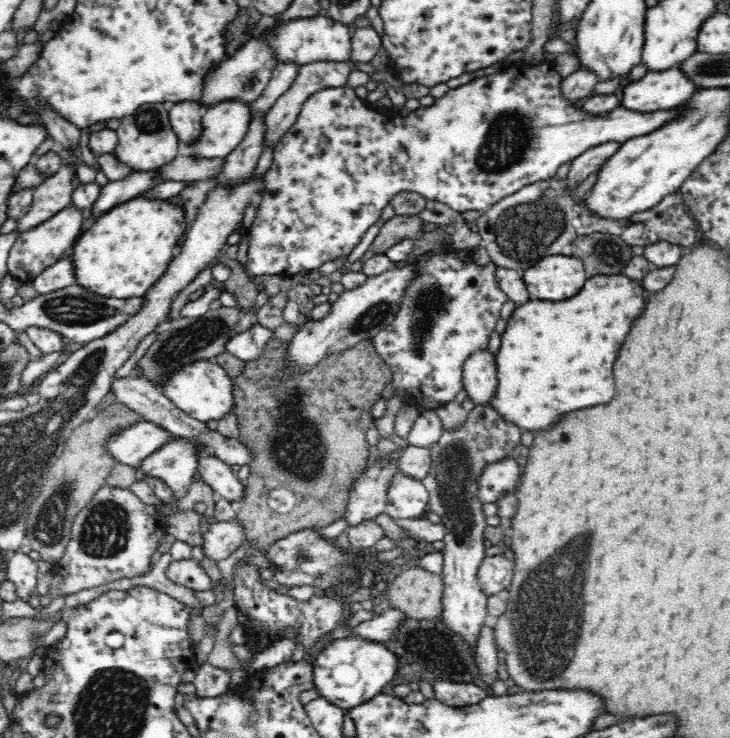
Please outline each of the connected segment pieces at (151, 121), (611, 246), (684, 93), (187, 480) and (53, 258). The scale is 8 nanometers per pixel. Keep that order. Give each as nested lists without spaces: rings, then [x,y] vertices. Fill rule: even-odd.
[[[164,103],[145,104],[121,119],[120,127],[116,131],[118,143],[113,154],[130,172],[159,170],[161,166],[167,165],[178,156],[182,145],[172,130],[168,106]]]
[[[594,232],[574,238],[567,251],[582,260],[592,276],[620,275],[634,256],[632,247],[618,235]]]
[[[680,67],[647,73],[639,81],[627,81],[620,90],[620,106],[632,111],[654,112],[685,104],[703,88]]]
[[[181,436],[174,437],[174,440],[168,441],[166,444],[162,445],[160,448],[157,448],[154,452],[152,452],[152,454],[150,454],[150,456],[147,456],[146,458],[144,458],[144,460],[140,461],[140,464],[136,468],[137,480],[147,483],[146,478],[153,478],[154,480],[159,480],[160,482],[164,482],[170,489],[173,490],[173,494],[175,494],[175,496],[177,496],[177,502],[174,505],[169,505],[169,506],[175,506],[176,504],[178,504],[178,500],[180,500],[180,498],[186,496],[186,494],[190,490],[190,486],[192,484],[192,478],[194,478],[194,474],[196,474],[196,472],[197,472],[197,458],[196,458],[195,454],[197,453],[198,447],[203,447],[203,446],[202,446],[202,444],[199,444],[199,442],[197,442],[197,440],[191,440],[191,438],[181,438]]]
[[[64,208],[56,216],[50,217],[42,224],[25,230],[14,242],[8,256],[8,272],[16,277],[20,283],[32,283],[33,280],[46,268],[70,253],[79,235],[84,230],[81,211],[77,208]]]

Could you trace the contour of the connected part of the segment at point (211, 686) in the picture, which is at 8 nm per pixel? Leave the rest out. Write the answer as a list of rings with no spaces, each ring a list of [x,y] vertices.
[[[208,662],[199,666],[193,680],[195,686],[194,697],[214,698],[222,693],[230,692],[229,684],[232,680],[232,671],[218,668]]]

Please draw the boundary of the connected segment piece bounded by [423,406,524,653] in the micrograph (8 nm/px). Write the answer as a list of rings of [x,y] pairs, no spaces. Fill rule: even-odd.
[[[475,406],[468,412],[466,424],[456,432],[442,430],[438,444],[430,448],[432,472],[423,480],[430,494],[430,506],[442,519],[446,528],[444,542],[444,568],[442,568],[445,586],[441,605],[442,622],[446,629],[460,636],[471,652],[477,652],[478,640],[486,627],[486,600],[477,579],[477,570],[485,558],[482,535],[487,527],[486,518],[478,503],[478,482],[480,471],[496,459],[510,457],[514,447],[522,438],[522,430],[514,423],[506,421],[492,406]]]

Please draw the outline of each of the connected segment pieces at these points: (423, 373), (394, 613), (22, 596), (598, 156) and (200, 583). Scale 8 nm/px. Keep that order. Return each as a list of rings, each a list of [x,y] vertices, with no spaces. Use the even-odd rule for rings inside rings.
[[[454,248],[432,249],[413,262],[413,275],[400,299],[398,312],[395,312],[392,322],[370,340],[384,364],[391,370],[393,396],[399,398],[403,406],[409,403],[420,413],[436,411],[444,403],[456,400],[456,396],[462,392],[462,368],[466,360],[474,352],[487,350],[490,336],[494,334],[501,318],[500,310],[509,299],[498,285],[496,272],[498,265],[495,263],[478,265],[472,260],[464,261]]]
[[[386,607],[384,614],[374,616],[372,620],[362,622],[362,624],[351,628],[349,636],[355,636],[355,638],[360,640],[385,643],[390,640],[392,634],[398,630],[398,626],[404,620],[408,620],[408,616],[405,616],[405,614],[395,608]]]
[[[27,550],[13,552],[7,571],[7,579],[16,587],[17,600],[28,602],[36,591],[38,569],[27,555]]]
[[[606,142],[586,149],[580,156],[571,160],[565,178],[565,188],[573,192],[590,174],[594,174],[605,163],[605,160],[608,160],[618,150],[620,145],[620,143]]]
[[[193,558],[186,561],[173,561],[165,570],[165,575],[170,582],[186,586],[193,591],[212,589],[214,582],[208,577],[202,567],[194,562]]]

